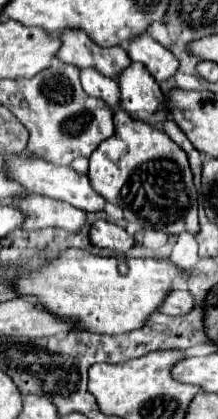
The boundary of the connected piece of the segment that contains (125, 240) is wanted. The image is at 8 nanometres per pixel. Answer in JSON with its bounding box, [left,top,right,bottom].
[90,221,136,253]

